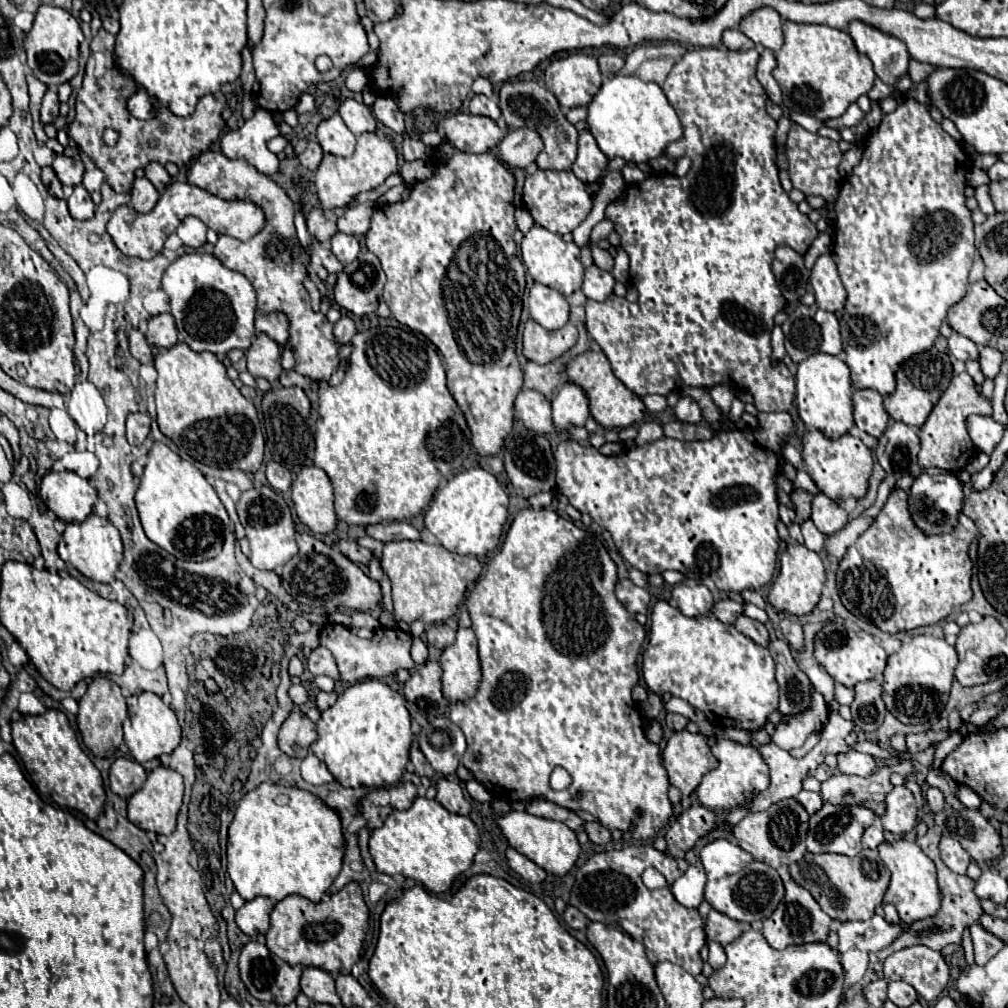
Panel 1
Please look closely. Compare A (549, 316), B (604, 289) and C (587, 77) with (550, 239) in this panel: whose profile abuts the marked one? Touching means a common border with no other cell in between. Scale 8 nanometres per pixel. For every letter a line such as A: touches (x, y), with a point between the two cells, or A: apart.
A: touches (551, 288)
B: touches (583, 278)
C: apart

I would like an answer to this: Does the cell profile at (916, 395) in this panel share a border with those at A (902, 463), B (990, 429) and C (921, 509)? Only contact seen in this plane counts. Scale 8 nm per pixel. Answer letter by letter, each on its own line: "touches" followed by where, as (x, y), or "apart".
A: touches (904, 423)
B: apart
C: apart

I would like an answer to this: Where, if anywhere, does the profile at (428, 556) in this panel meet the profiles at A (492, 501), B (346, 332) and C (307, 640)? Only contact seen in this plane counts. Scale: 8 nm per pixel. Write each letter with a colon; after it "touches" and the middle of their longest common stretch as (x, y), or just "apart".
A: touches (454, 552)
B: apart
C: apart

